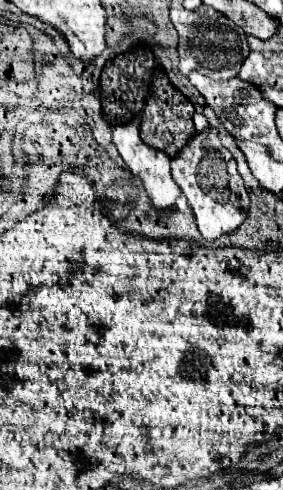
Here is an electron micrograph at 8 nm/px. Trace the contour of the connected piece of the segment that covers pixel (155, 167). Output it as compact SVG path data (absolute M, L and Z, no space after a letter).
M132 118L128 122L122 122L122 124L118 124L114 128L112 136L114 136L114 144L116 144L116 148L118 148L118 152L120 152L122 160L124 160L124 166L132 174L142 178L152 206L156 206L158 210L176 208L176 198L180 196L180 188L178 188L176 180L172 178L172 172L170 172L170 156L160 152L160 150L150 148L148 144L144 144L144 140L140 136L140 122L136 118Z

